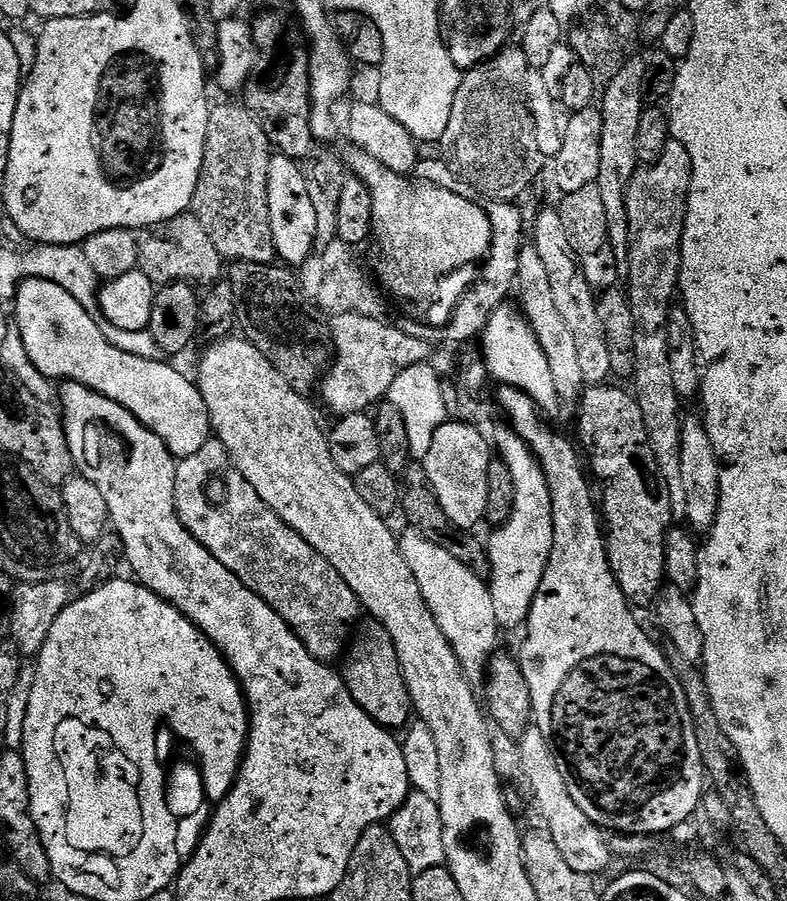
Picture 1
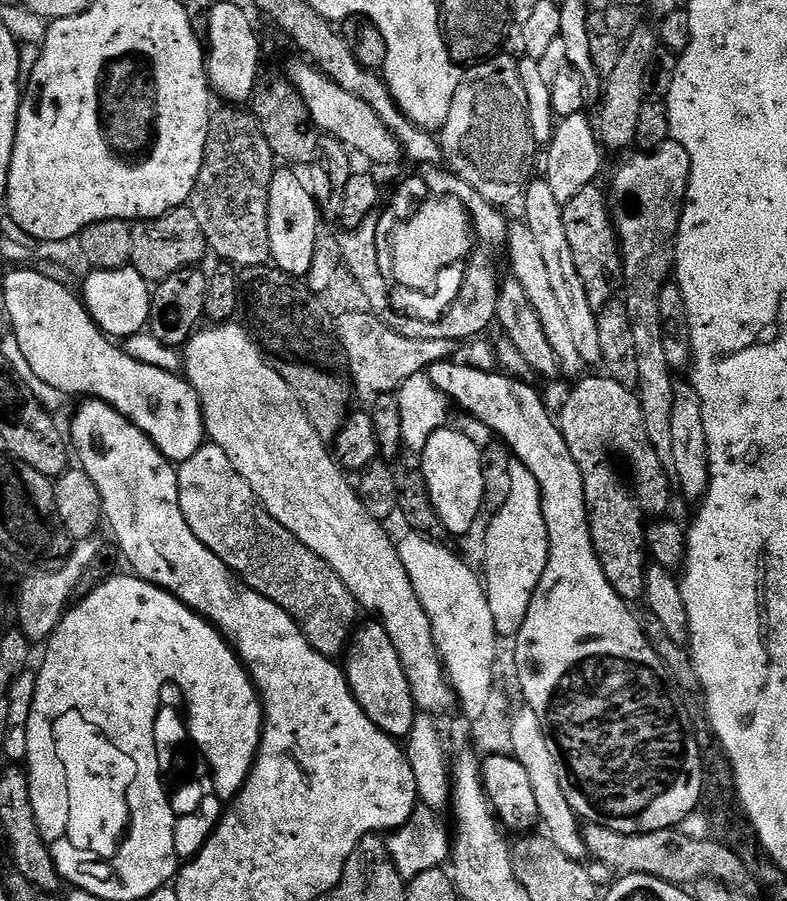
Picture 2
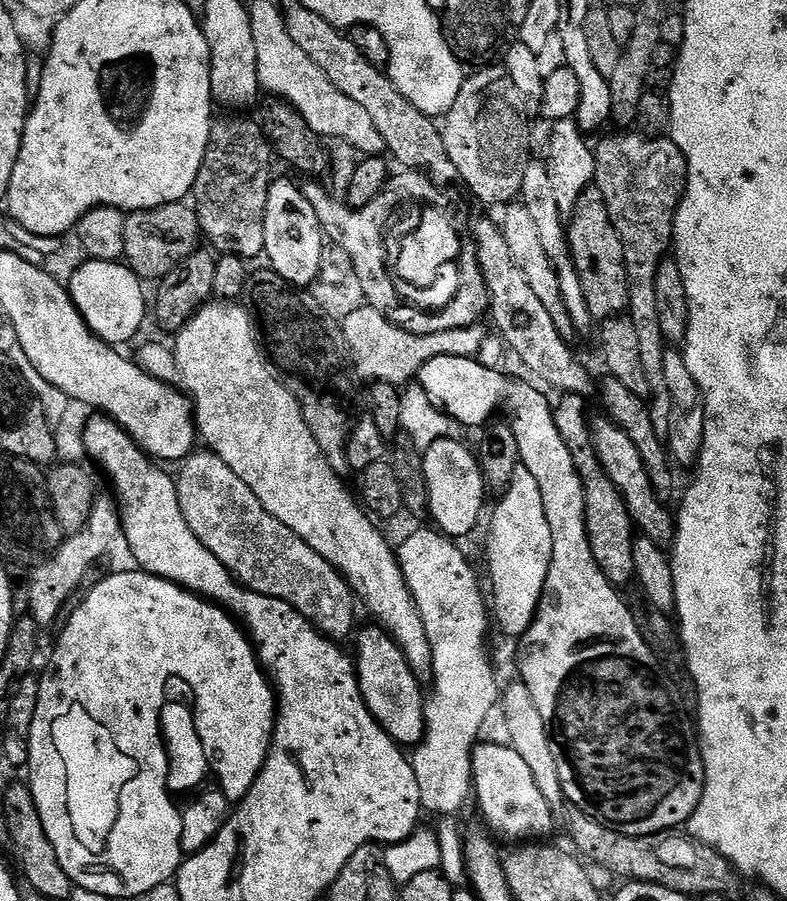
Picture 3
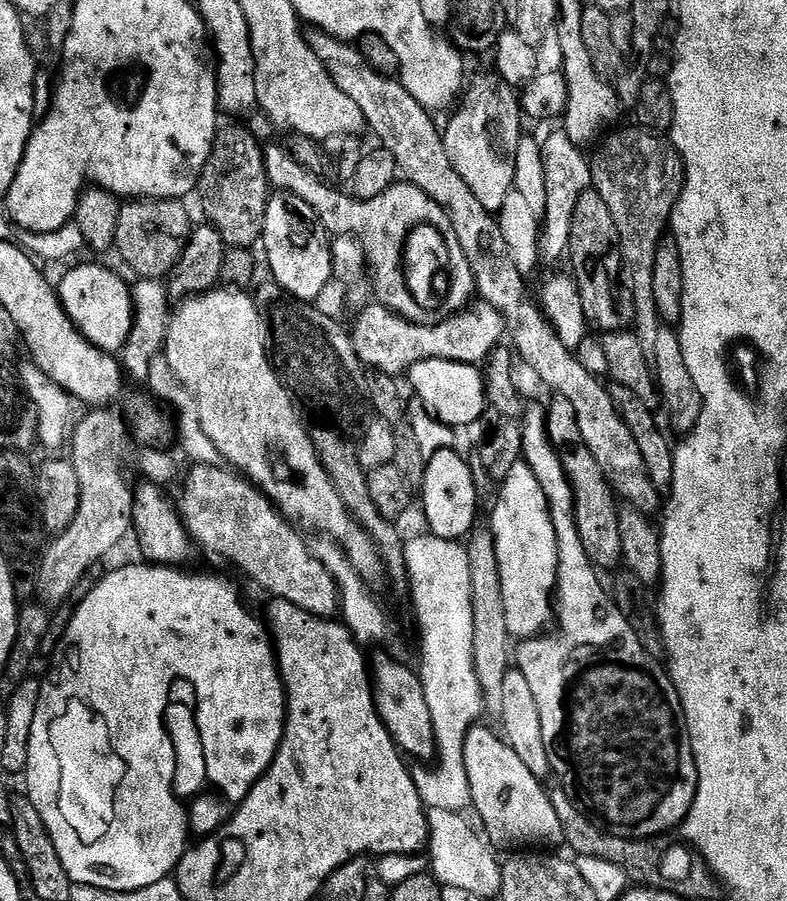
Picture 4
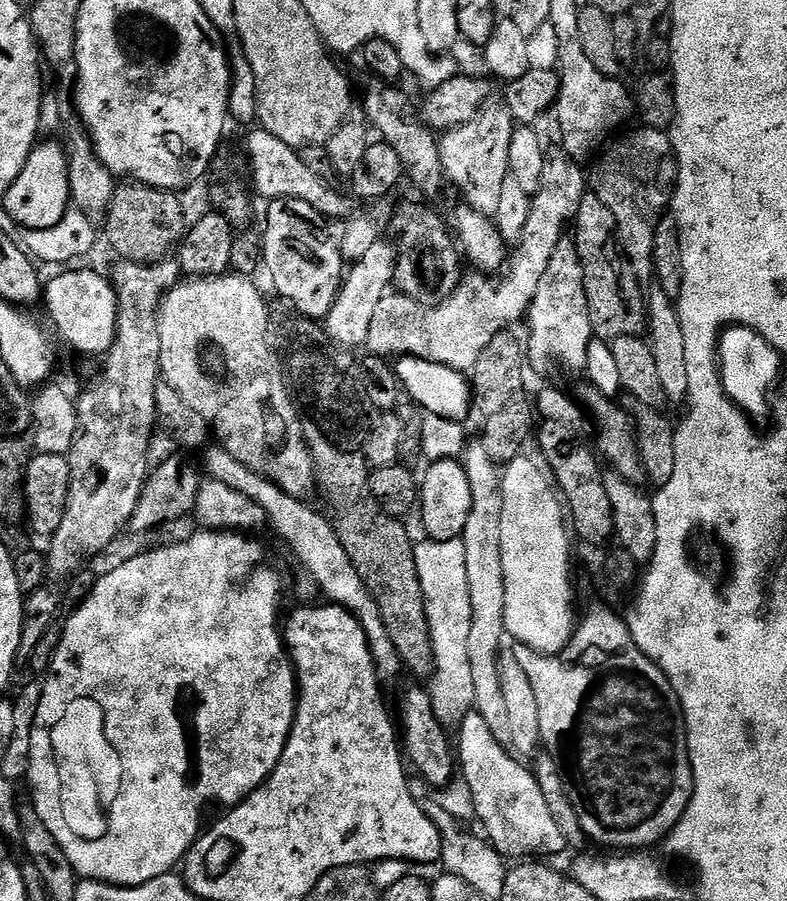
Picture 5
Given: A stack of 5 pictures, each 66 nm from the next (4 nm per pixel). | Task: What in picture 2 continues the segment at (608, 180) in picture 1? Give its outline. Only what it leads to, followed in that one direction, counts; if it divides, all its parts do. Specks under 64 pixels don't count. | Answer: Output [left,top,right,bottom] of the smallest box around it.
[598,26,658,153]

